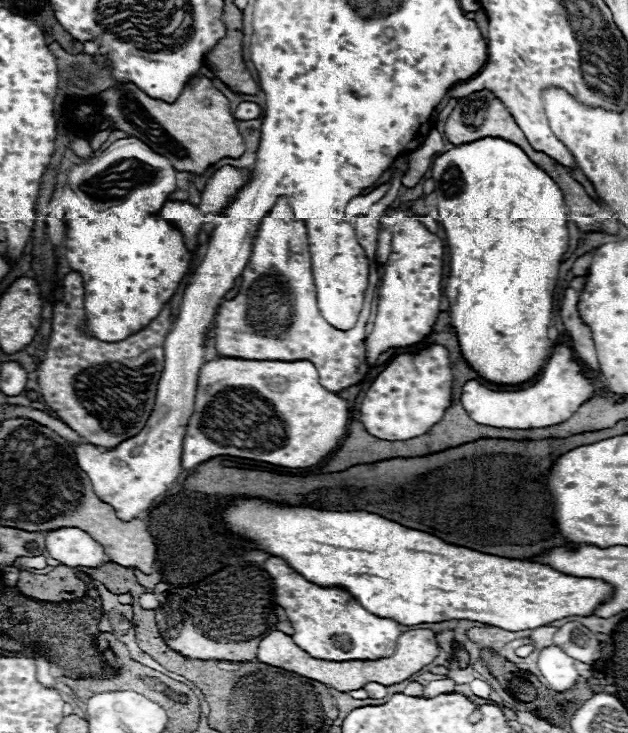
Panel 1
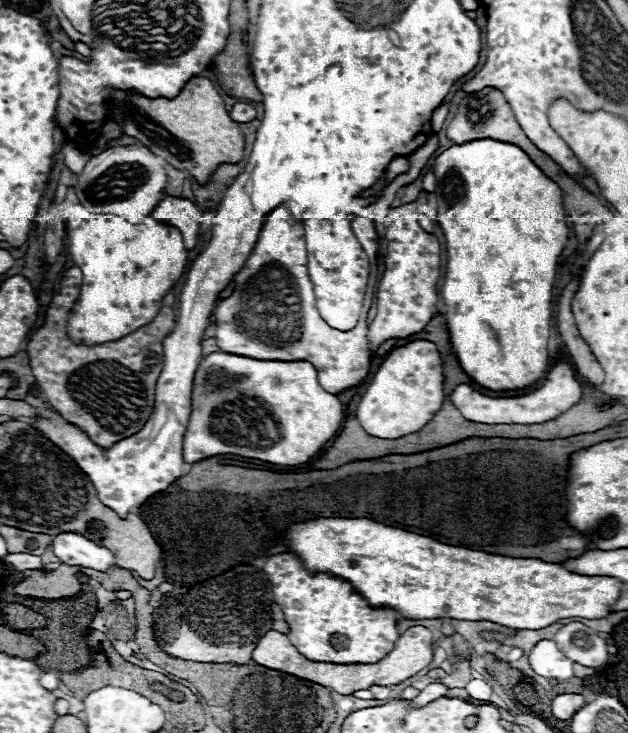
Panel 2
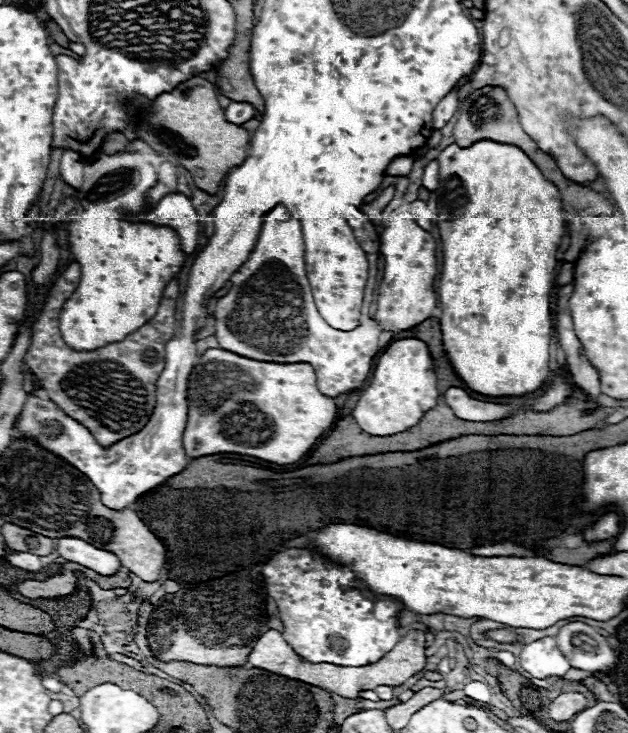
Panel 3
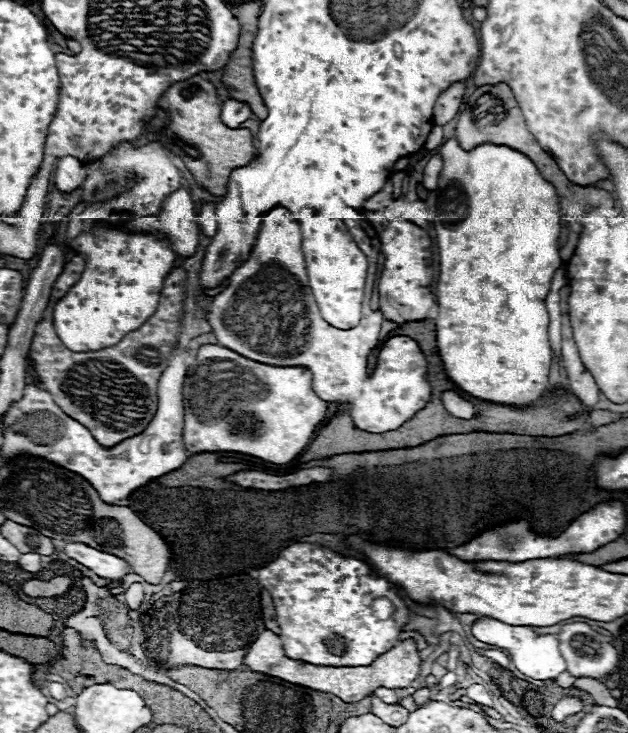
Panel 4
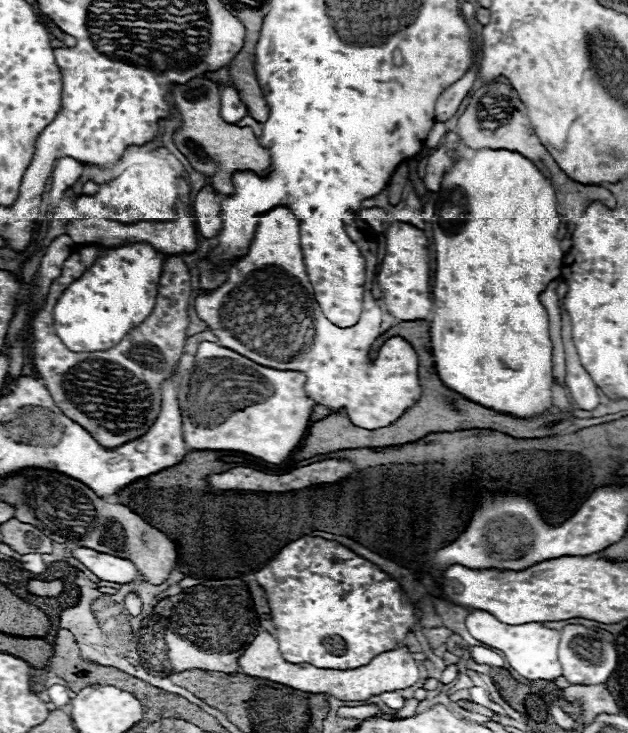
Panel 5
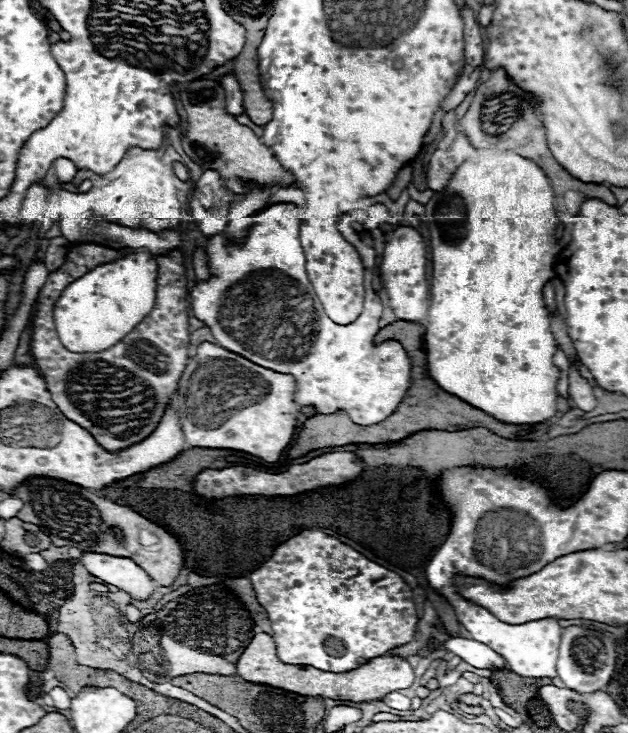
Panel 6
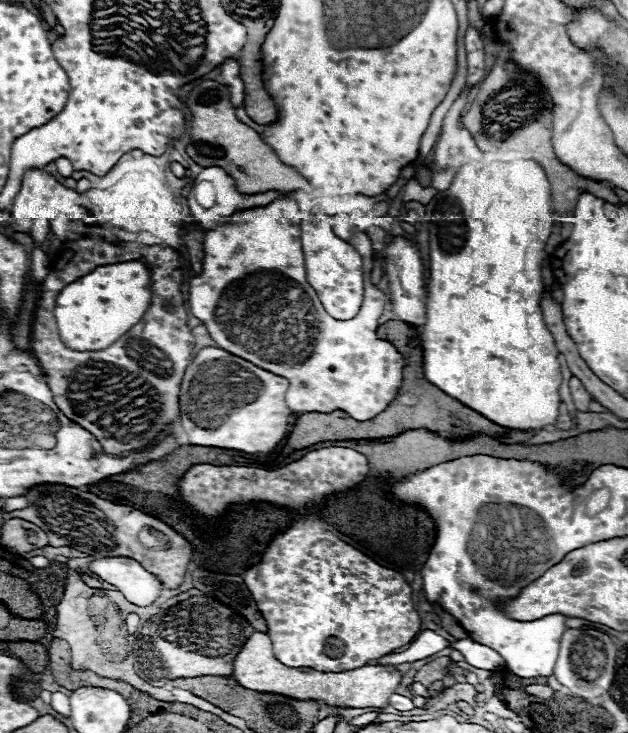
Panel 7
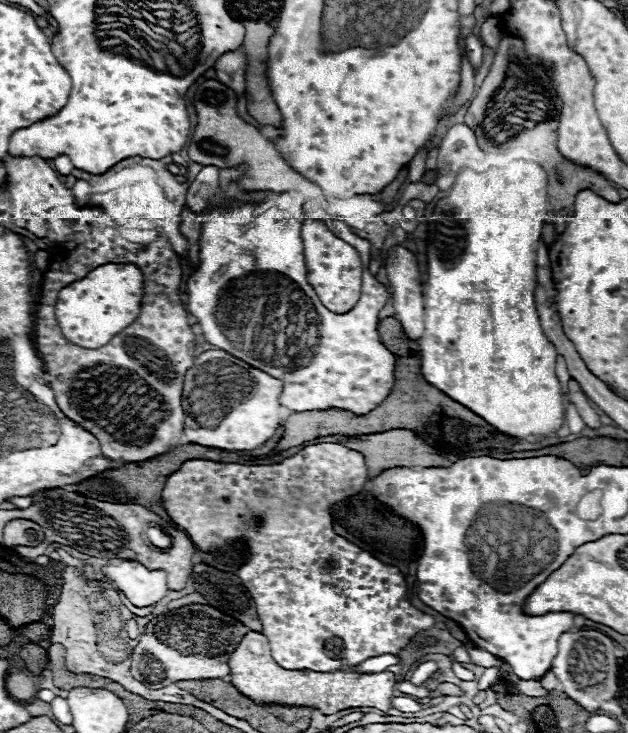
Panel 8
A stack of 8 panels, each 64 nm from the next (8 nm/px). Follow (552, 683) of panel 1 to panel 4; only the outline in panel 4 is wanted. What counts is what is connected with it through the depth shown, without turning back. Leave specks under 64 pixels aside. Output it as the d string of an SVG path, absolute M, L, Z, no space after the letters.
M482 618L480 622L474 624L472 634L488 644L494 644L498 648L506 648L512 662L516 664L516 668L536 680L548 680L548 678L558 678L562 672L566 672L566 662L558 650L558 638L556 634L544 634L538 636L532 632L532 626L502 626L500 622L492 620L492 618Z

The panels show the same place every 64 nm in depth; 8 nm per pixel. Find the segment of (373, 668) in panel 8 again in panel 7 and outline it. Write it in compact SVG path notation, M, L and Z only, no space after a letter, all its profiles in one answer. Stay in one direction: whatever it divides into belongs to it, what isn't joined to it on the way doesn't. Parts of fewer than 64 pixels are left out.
M424 630L416 642L410 644L410 648L402 654L388 654L382 656L380 660L372 662L372 664L402 664L402 662L414 662L414 660L422 660L428 658L440 650L444 650L446 646L450 646L448 640L444 640L442 636L438 636L432 630Z

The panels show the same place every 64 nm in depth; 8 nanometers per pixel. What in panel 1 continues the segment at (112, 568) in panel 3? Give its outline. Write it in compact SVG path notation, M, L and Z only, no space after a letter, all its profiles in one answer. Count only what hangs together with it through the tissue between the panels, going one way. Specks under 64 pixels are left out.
M60 528L44 532L46 536L46 550L52 558L66 566L90 566L98 568L108 558L98 542L94 542L88 534L78 528Z

